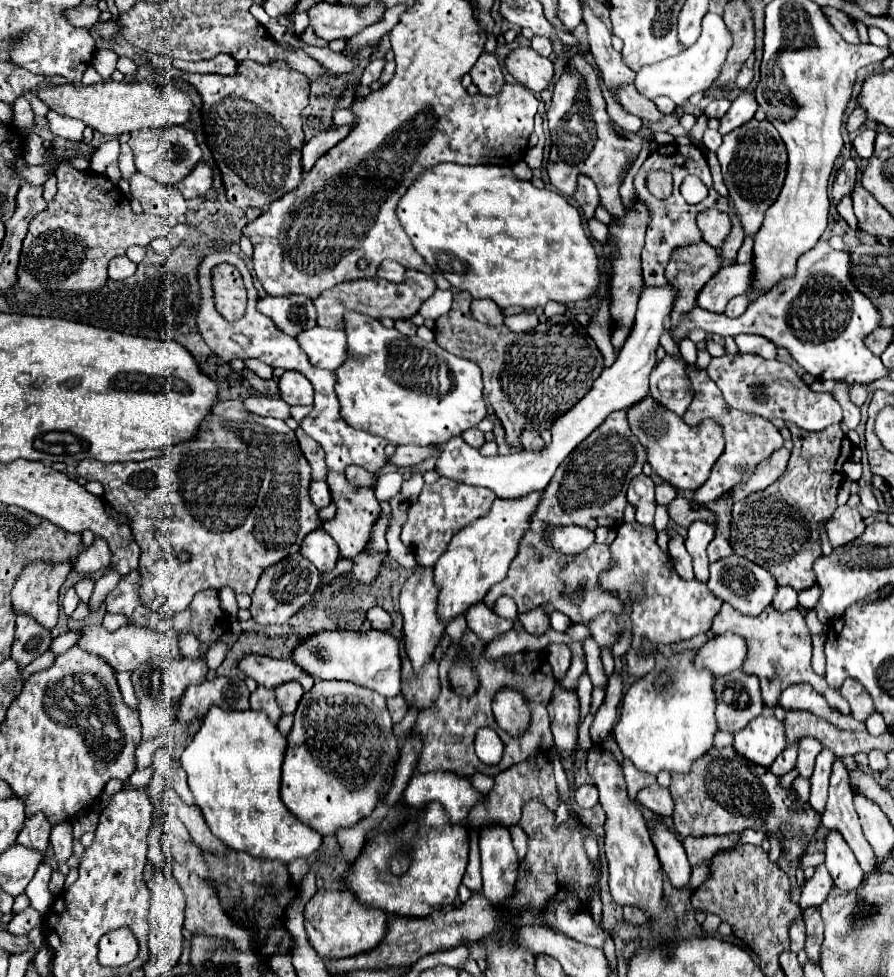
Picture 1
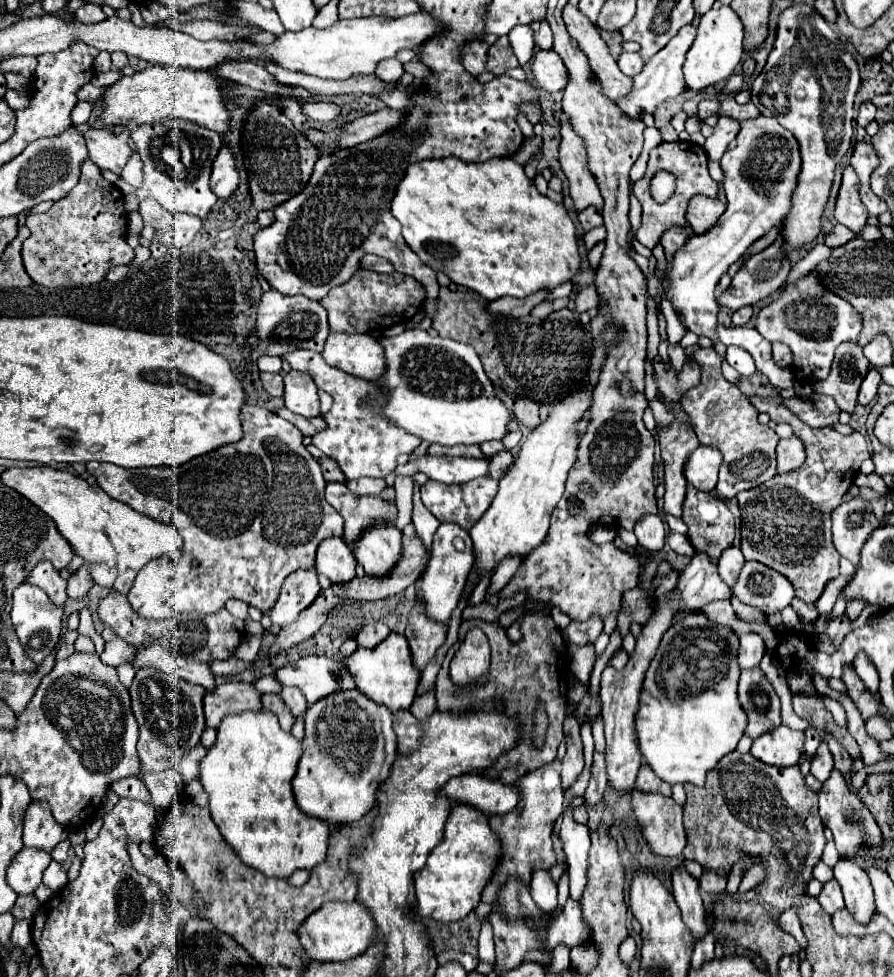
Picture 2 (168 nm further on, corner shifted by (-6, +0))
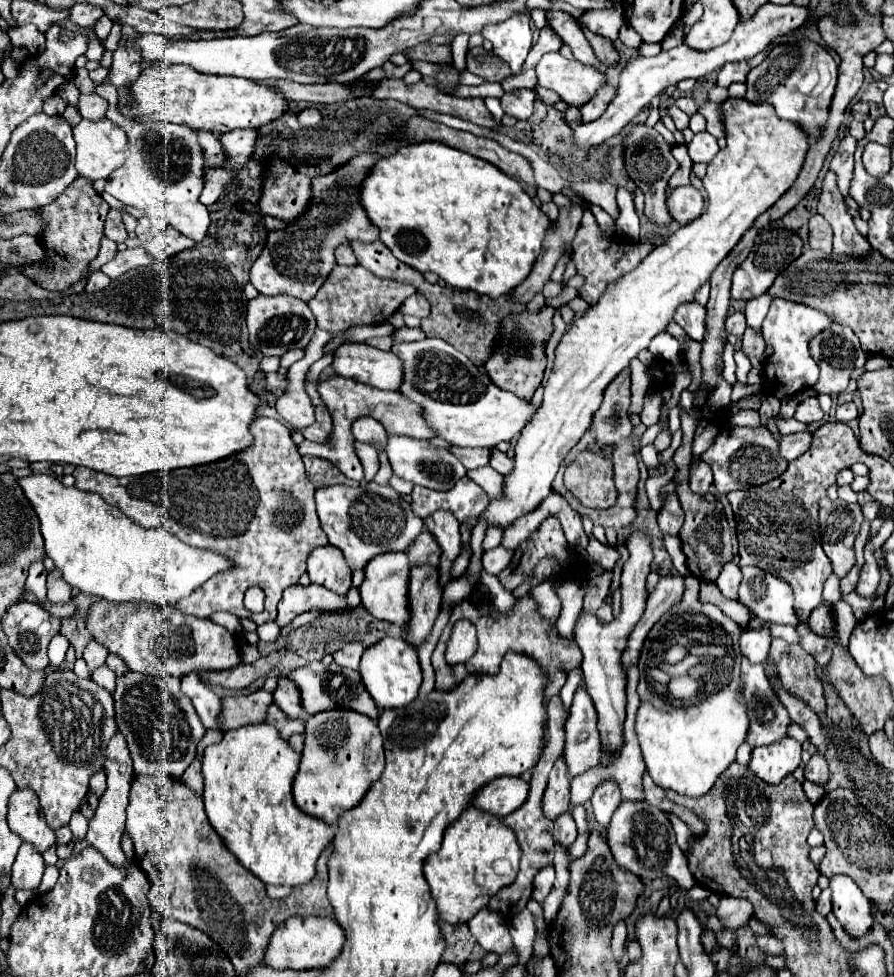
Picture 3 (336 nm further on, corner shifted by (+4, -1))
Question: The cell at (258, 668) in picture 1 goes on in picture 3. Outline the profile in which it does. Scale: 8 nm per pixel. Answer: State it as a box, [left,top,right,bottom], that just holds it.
[287,661,379,719]

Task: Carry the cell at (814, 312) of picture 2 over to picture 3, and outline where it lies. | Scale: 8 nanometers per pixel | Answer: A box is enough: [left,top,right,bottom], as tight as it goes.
[761,299,833,395]

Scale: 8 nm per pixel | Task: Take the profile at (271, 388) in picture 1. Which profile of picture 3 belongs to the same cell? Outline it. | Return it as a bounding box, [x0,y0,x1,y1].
[267,373,287,397]

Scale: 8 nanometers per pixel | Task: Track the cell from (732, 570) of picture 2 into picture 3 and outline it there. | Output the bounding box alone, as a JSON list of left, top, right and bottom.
[717,563,741,601]

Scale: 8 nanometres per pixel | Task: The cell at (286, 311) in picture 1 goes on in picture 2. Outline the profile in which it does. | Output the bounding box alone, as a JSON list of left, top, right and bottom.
[255,290,329,356]

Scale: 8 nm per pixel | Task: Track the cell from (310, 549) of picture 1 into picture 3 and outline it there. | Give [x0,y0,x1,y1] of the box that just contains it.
[307,547,351,595]

